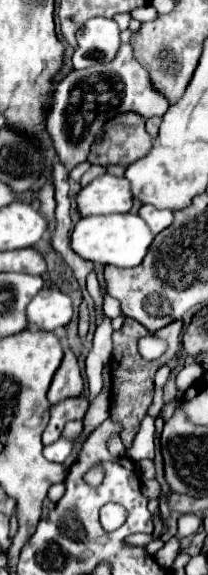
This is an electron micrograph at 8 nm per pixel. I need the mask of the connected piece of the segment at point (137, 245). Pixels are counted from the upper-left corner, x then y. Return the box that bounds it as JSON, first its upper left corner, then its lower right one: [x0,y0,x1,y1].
[71,212,153,268]

